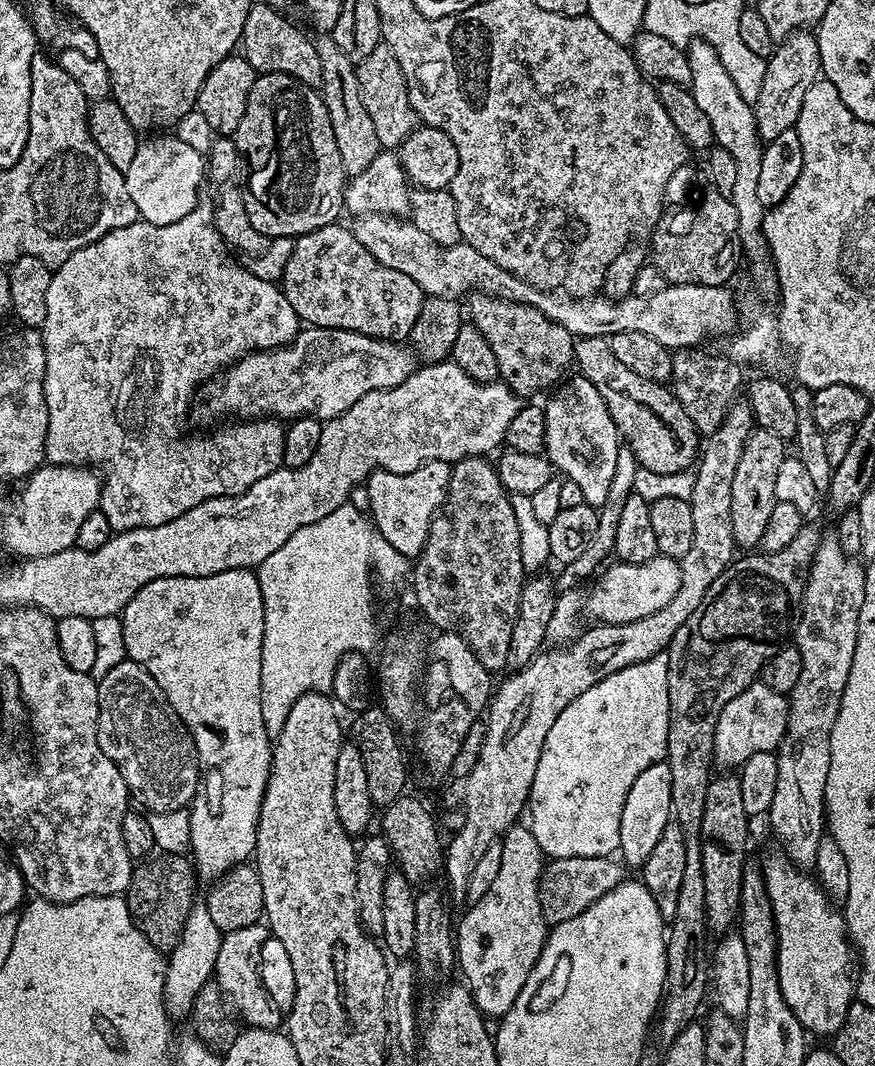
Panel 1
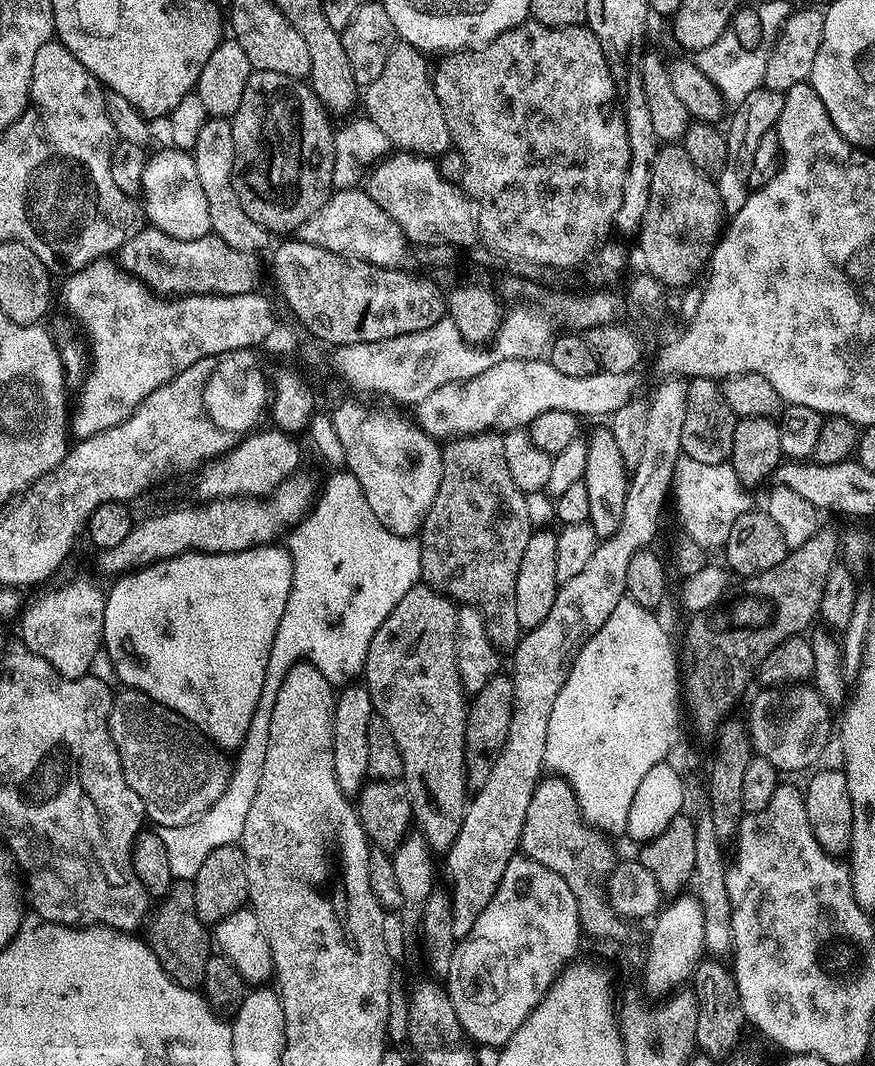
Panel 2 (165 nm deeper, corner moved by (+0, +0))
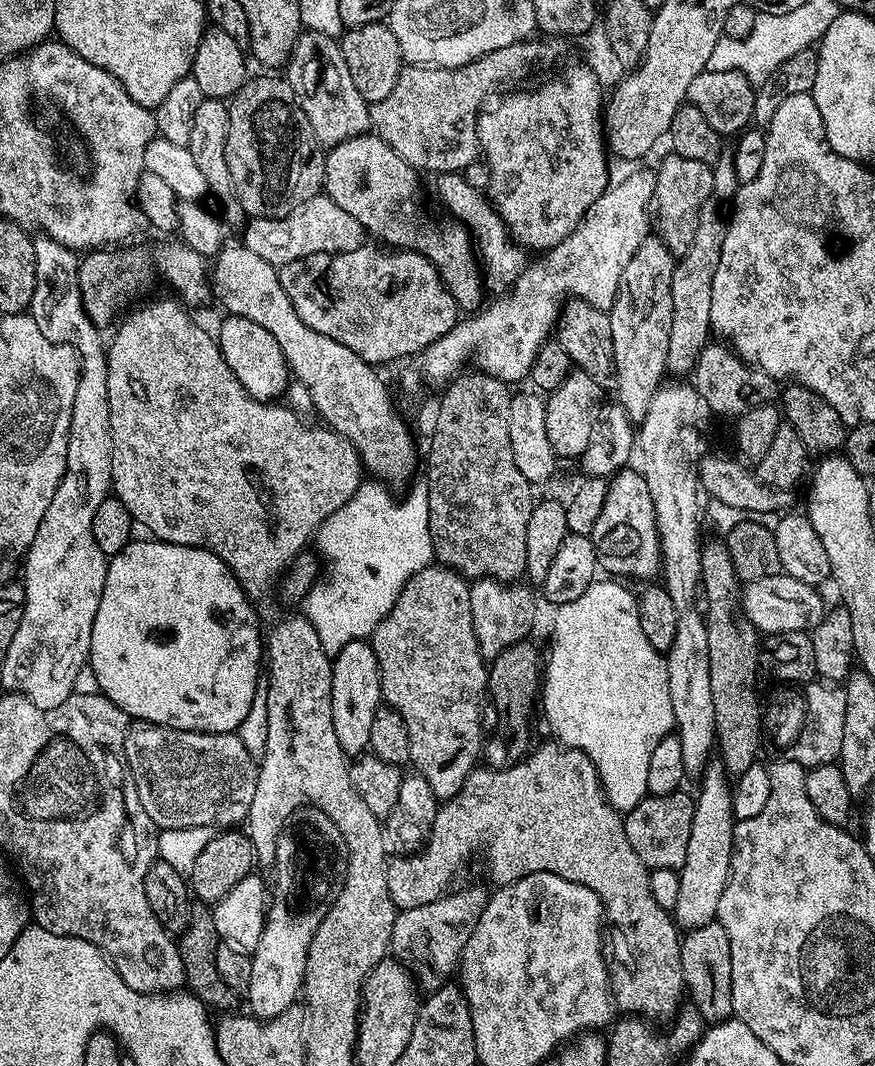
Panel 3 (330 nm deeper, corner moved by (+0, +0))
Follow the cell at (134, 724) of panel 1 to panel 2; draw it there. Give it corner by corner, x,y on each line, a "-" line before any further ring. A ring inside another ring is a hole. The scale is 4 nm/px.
136,688
117,691
112,697
108,729
118,750
126,782
130,782
130,790
134,790
138,798
142,798
147,819
151,823
153,820
153,825
170,827
192,821
214,806
227,790
229,757
227,760
224,757
227,755
217,748
206,734
202,734
202,730
195,728
185,716
170,710
165,704
158,703
145,692
139,692

